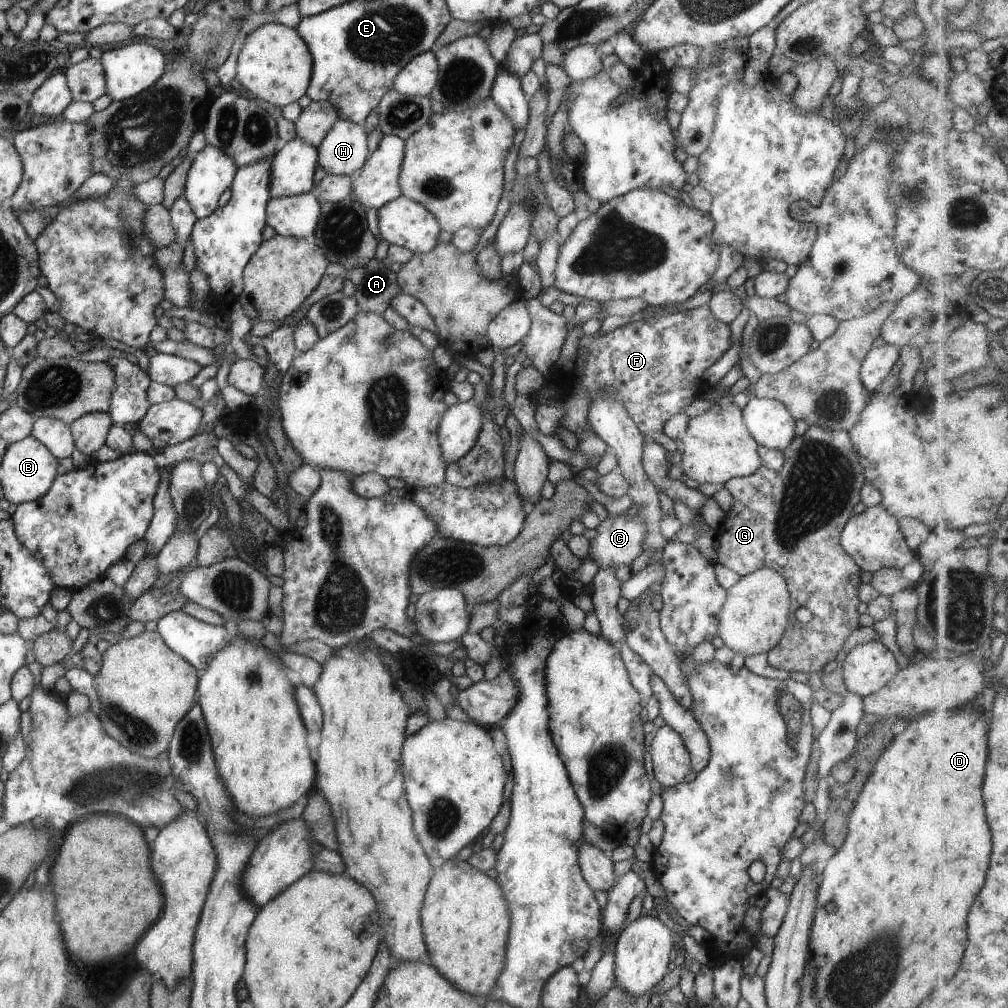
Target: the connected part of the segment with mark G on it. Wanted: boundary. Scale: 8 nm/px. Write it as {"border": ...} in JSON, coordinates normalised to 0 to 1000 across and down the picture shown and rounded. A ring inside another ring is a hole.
{"border":[[[804,422],[798,431],[790,432],[786,436],[786,438],[777,446],[777,451],[779,457],[774,466],[767,467],[760,463],[754,463],[748,470],[739,473],[728,473],[718,479],[718,482],[726,489],[727,499],[723,503],[722,508],[720,508],[720,516],[718,516],[716,523],[712,527],[712,559],[724,563],[724,565],[734,569],[736,572],[746,569],[752,564],[764,564],[769,565],[780,574],[783,592],[785,593],[782,619],[770,644],[761,647],[761,656],[766,663],[772,663],[776,666],[782,665],[784,667],[801,667],[804,669],[815,666],[819,659],[829,654],[829,650],[837,641],[841,631],[852,623],[851,612],[853,607],[851,607],[851,598],[853,595],[851,589],[855,579],[853,575],[854,563],[835,544],[833,533],[835,526],[837,526],[837,521],[846,511],[845,504],[854,497],[854,484],[859,476],[856,462],[853,460],[853,453],[849,448],[849,443],[845,440],[841,428],[826,428],[815,425],[813,422]],[[792,603],[803,603],[805,605],[807,611],[802,618],[795,618],[790,614],[788,608]]]}

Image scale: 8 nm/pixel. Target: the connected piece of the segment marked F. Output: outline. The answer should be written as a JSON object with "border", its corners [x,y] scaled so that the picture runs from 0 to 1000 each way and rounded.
{"border":[[[699,302],[688,307],[665,310],[665,312],[661,312],[661,313],[651,313],[643,316],[638,316],[637,318],[622,320],[621,322],[613,324],[610,327],[605,327],[605,329],[601,329],[601,331],[593,332],[592,329],[589,332],[576,332],[574,337],[573,350],[574,348],[579,348],[581,349],[583,354],[577,360],[574,372],[570,370],[569,362],[567,367],[560,370],[558,368],[552,367],[552,365],[549,364],[548,370],[541,374],[541,381],[544,381],[544,383],[547,382],[555,390],[556,394],[550,396],[549,398],[540,398],[539,400],[531,399],[533,401],[532,405],[530,405],[531,416],[534,420],[534,425],[536,429],[538,429],[538,431],[544,431],[544,433],[551,433],[555,435],[552,432],[552,428],[550,427],[552,427],[553,423],[559,423],[558,414],[560,413],[560,398],[563,396],[565,392],[568,391],[566,386],[570,384],[571,381],[575,380],[575,383],[577,383],[577,389],[582,389],[584,391],[584,394],[586,395],[585,401],[587,401],[587,396],[590,395],[594,388],[596,388],[597,390],[601,390],[600,393],[603,396],[605,396],[606,394],[612,394],[615,398],[617,398],[617,401],[621,404],[623,411],[628,415],[628,418],[631,420],[631,423],[633,423],[635,429],[639,432],[640,437],[646,439],[653,439],[656,443],[660,444],[660,447],[665,452],[670,446],[676,444],[676,442],[671,440],[671,437],[663,434],[659,430],[659,421],[661,421],[661,419],[663,419],[663,416],[667,415],[669,411],[673,411],[673,409],[679,409],[682,406],[682,404],[684,404],[685,401],[687,401],[687,398],[688,396],[696,394],[697,389],[701,387],[700,379],[698,379],[697,377],[698,368],[700,368],[701,365],[704,365],[725,344],[726,338],[724,337],[724,332],[724,322],[722,320],[716,319],[715,317],[712,317],[711,315],[708,315],[708,313],[706,312],[703,302]]]}

